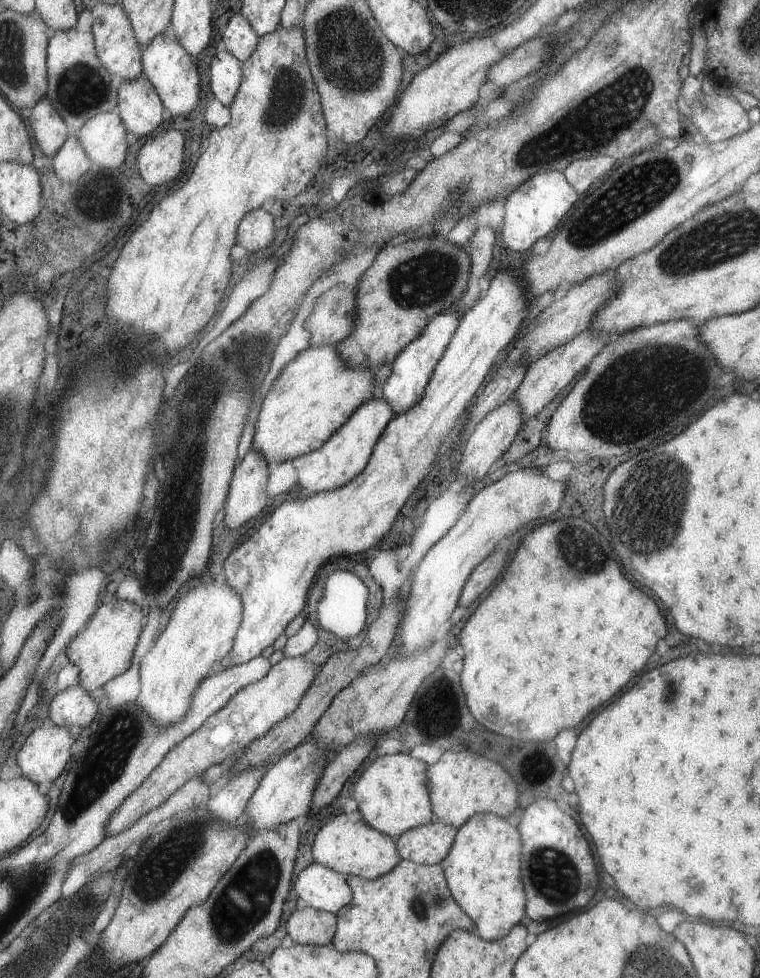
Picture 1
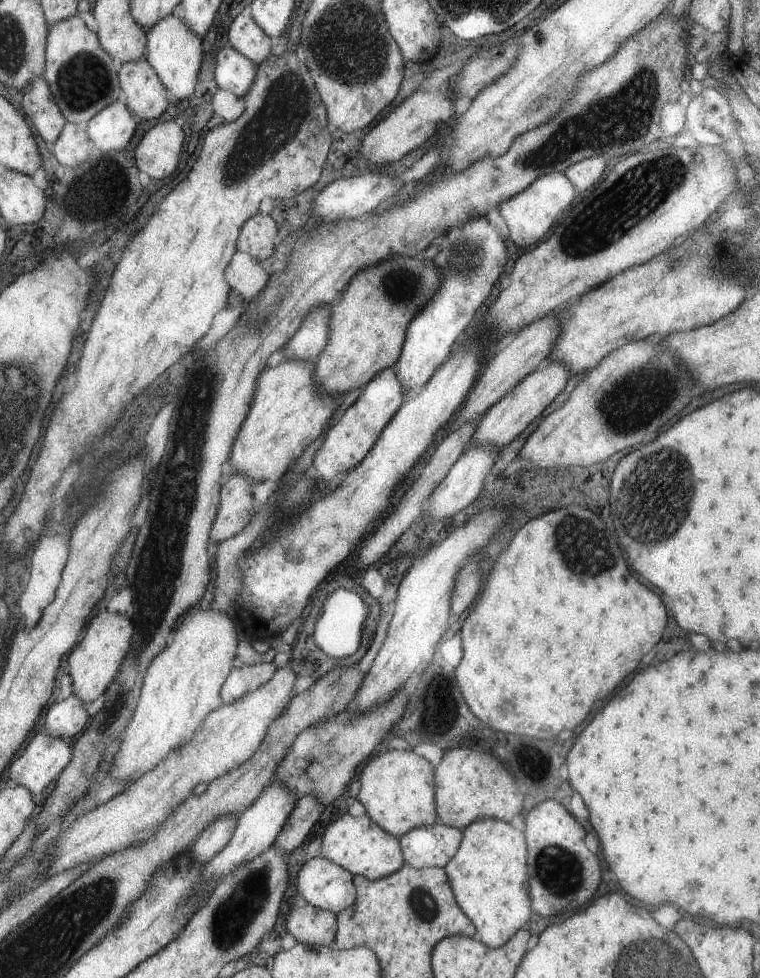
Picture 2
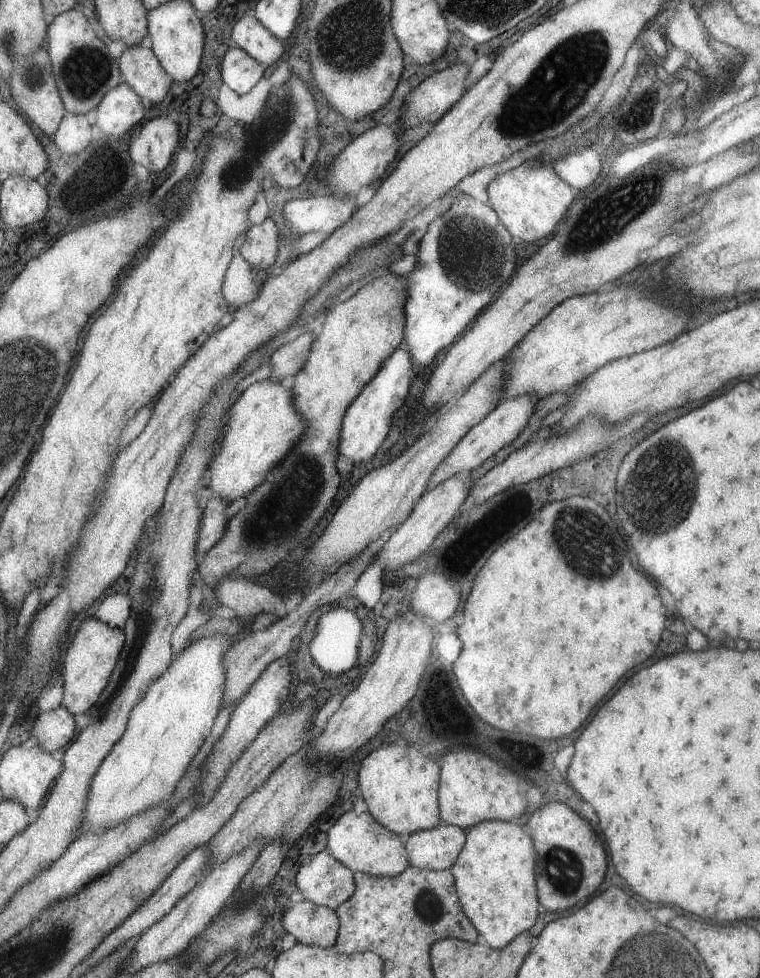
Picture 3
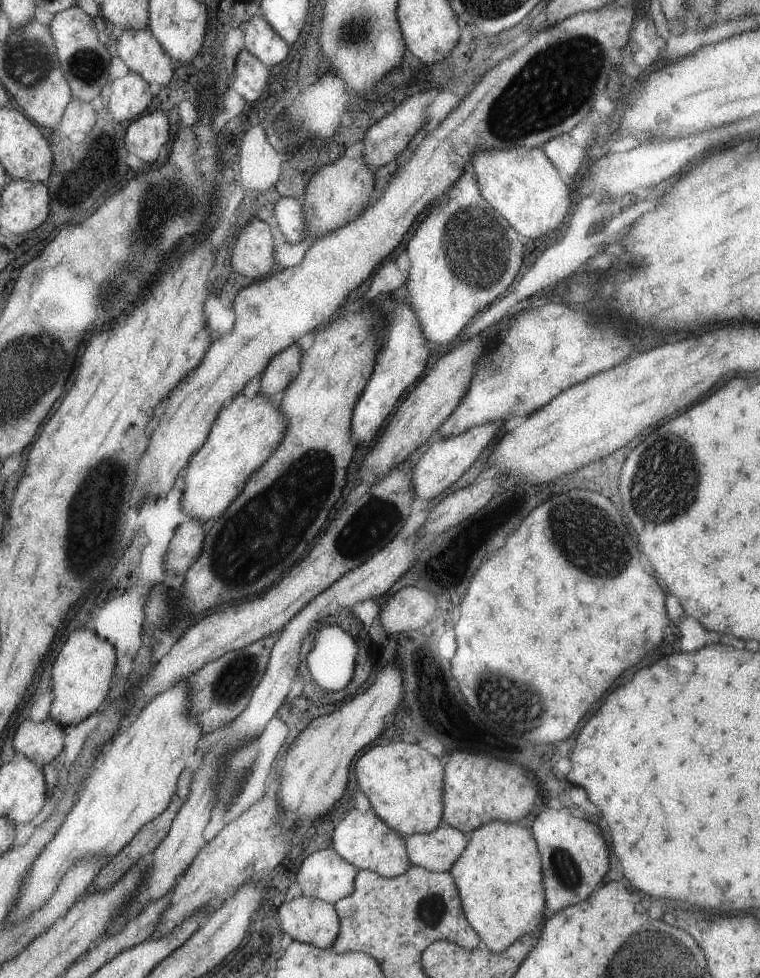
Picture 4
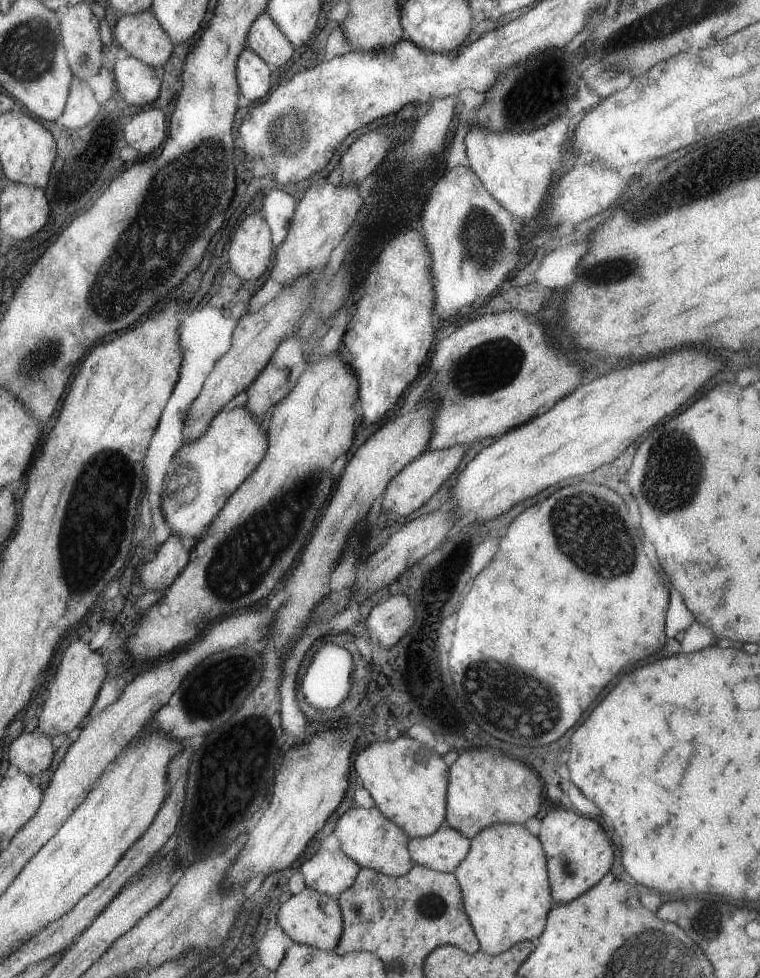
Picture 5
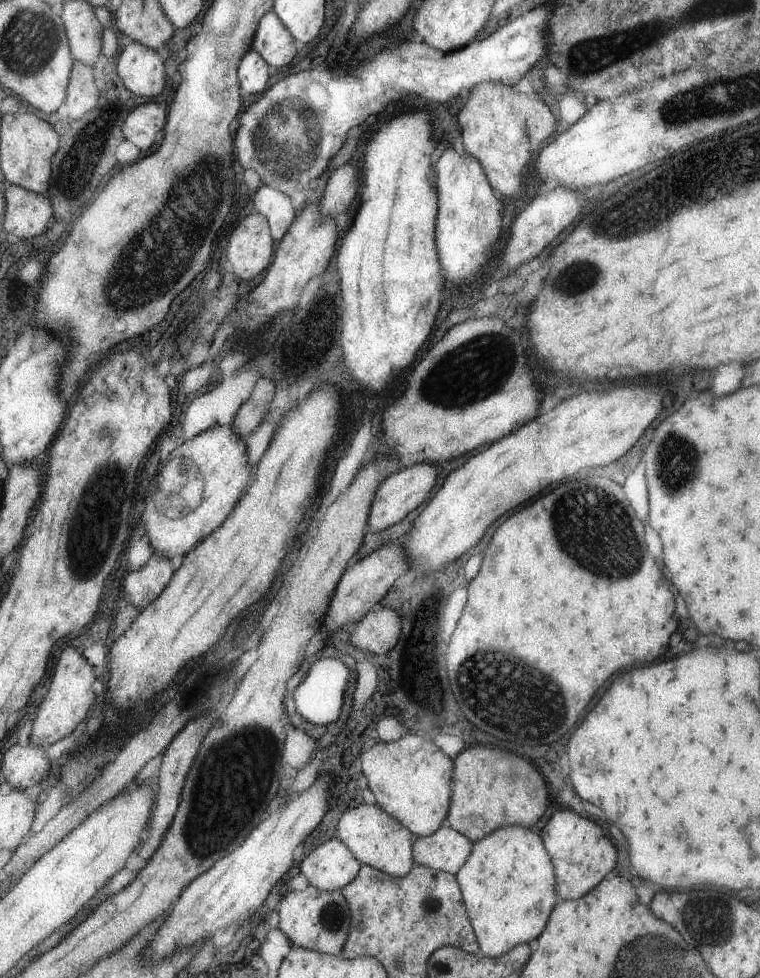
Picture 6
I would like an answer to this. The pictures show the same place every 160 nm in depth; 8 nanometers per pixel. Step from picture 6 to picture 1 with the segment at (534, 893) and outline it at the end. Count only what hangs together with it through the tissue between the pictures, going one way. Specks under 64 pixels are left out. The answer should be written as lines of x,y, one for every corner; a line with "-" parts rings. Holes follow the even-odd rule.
493,813
474,814
457,829
447,856
440,862
451,898
474,922
476,935
486,941
501,940
525,916
526,896
520,877
521,845
519,831
503,817

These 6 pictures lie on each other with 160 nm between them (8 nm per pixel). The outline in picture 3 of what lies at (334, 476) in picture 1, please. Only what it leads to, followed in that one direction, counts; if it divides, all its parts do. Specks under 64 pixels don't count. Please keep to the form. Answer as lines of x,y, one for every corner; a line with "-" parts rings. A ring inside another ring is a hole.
401,342
384,360
374,377
362,386
361,392
351,401
342,418
338,442
339,466
349,466
349,462
363,462
375,455
383,438
389,432
393,413
403,404
409,392
417,368
412,363
408,346

